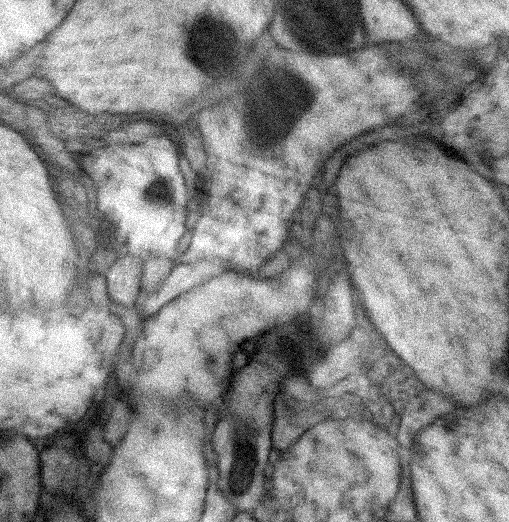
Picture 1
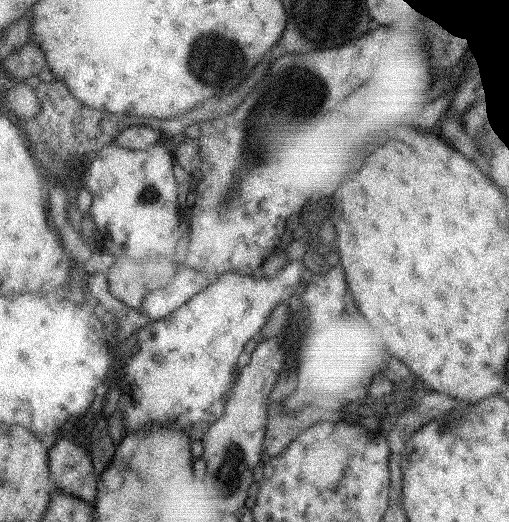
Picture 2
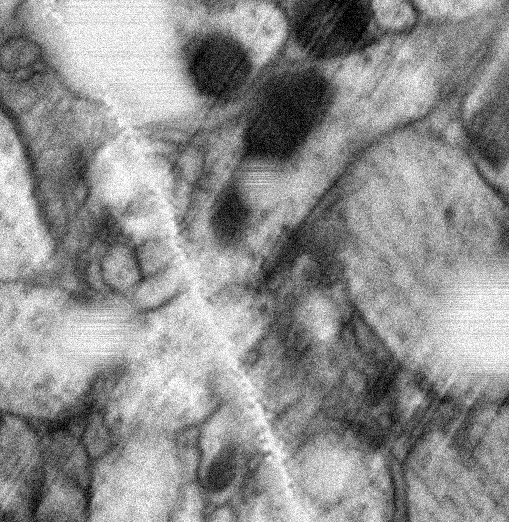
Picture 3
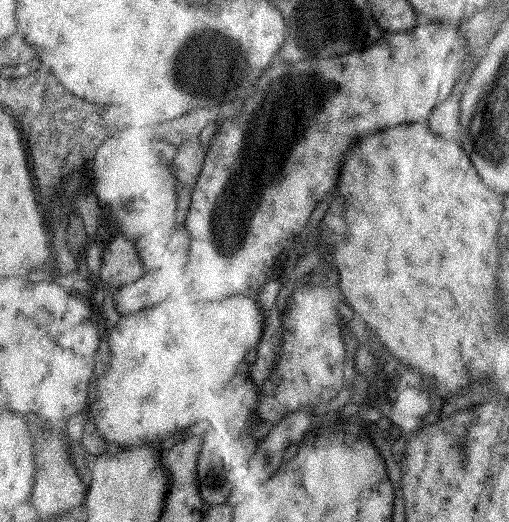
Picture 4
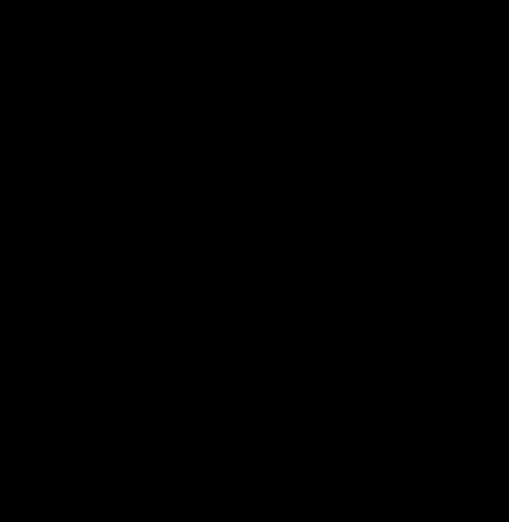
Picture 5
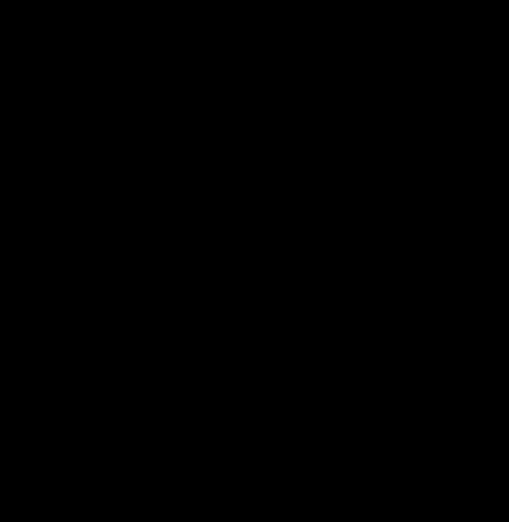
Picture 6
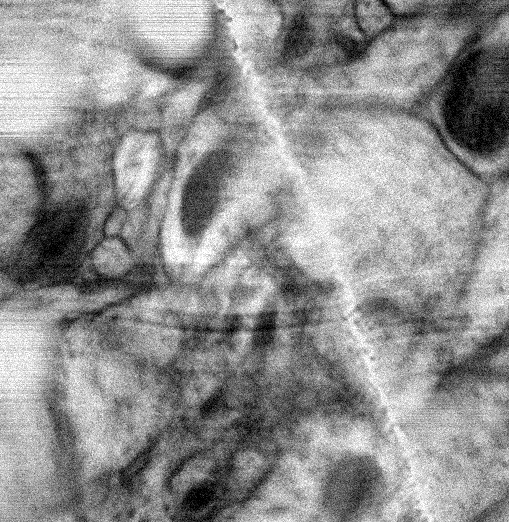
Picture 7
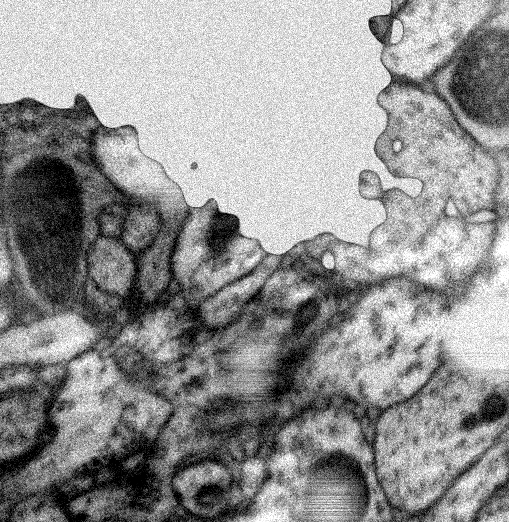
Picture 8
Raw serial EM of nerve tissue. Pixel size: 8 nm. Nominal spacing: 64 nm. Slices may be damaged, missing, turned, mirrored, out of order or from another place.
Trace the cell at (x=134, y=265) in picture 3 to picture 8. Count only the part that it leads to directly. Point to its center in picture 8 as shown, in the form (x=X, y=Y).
(x=110, y=266)

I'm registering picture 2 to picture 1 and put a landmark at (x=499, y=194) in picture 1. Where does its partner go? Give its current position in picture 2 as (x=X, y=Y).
(x=505, y=199)

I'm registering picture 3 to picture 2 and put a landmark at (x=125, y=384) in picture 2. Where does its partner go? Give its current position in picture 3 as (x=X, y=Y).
(x=120, y=374)

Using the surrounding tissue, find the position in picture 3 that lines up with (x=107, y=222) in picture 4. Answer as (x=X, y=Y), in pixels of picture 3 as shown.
(x=106, y=225)

